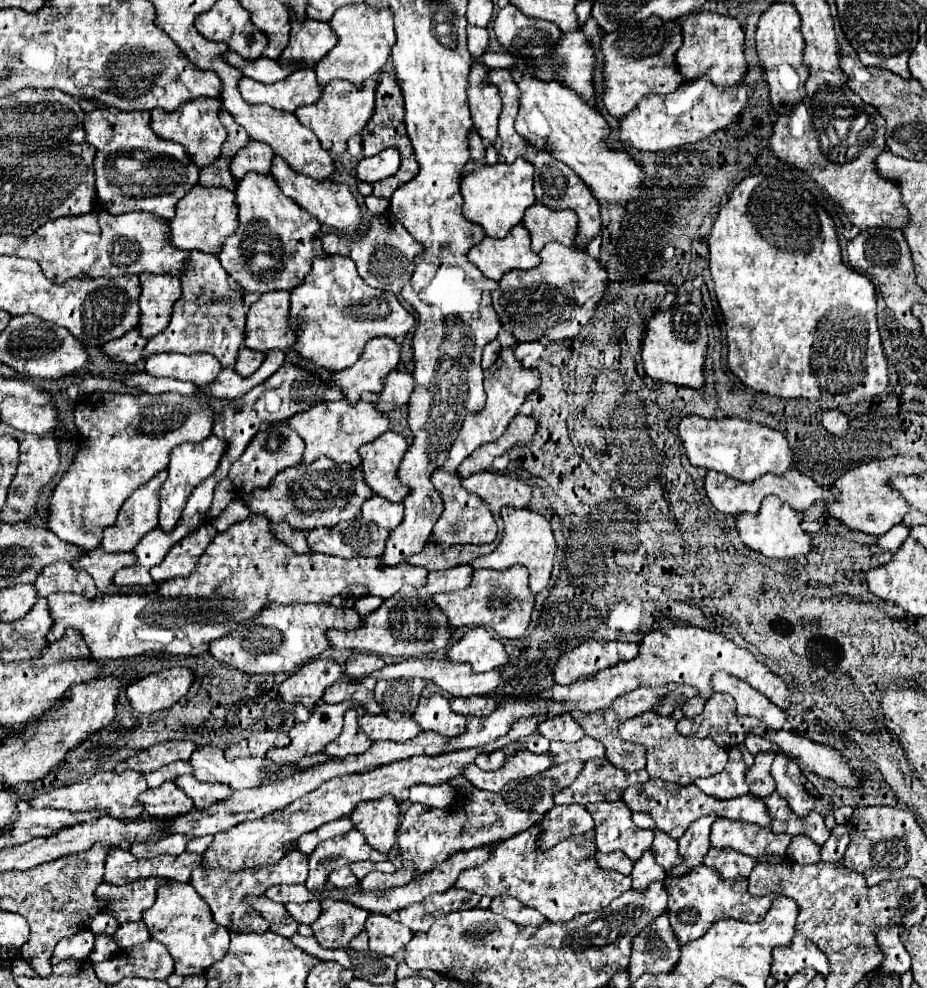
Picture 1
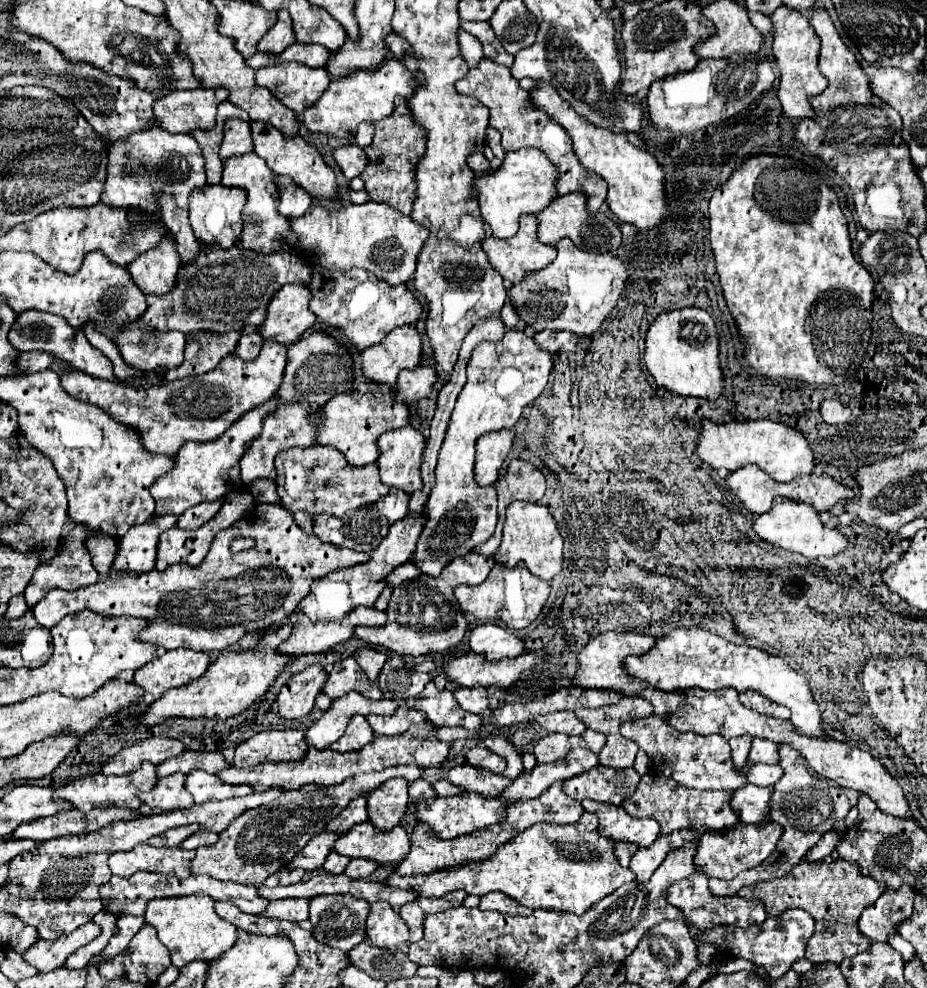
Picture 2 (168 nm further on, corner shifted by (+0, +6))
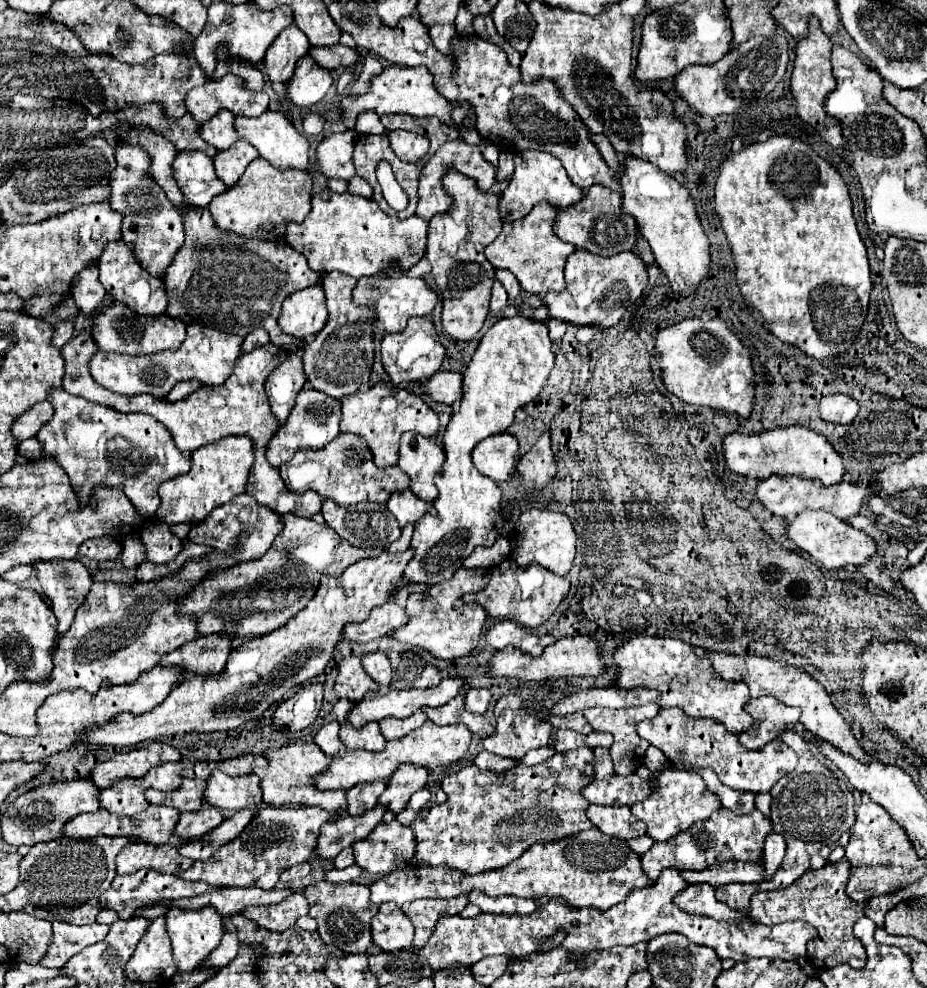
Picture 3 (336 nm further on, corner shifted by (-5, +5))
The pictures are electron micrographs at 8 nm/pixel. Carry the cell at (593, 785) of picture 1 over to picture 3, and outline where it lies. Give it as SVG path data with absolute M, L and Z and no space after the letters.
M632 774L632 776L612 776L612 780L594 780L588 788L584 788L584 798L590 804L600 804L600 806L632 806L634 802L642 802L644 798L648 798L652 792L650 782Z

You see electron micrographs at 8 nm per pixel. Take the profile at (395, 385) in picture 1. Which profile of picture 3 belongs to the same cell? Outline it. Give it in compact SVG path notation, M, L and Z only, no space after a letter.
M438 372L428 382L422 384L422 390L436 402L456 404L462 400L462 374L460 372Z

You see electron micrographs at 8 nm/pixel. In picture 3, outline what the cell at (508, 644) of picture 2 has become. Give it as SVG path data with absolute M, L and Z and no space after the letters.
M502 620L502 622L492 624L492 628L486 632L486 644L496 650L514 646L514 648L520 648L522 652L532 654L532 656L540 656L544 650L544 646L540 644L538 636L532 630L518 626L512 620Z

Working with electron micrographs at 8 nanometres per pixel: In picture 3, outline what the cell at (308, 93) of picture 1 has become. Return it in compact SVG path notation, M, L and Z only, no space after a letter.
M306 54L298 60L296 72L288 82L288 98L300 108L308 108L326 96L332 82L332 72L318 66L314 58Z

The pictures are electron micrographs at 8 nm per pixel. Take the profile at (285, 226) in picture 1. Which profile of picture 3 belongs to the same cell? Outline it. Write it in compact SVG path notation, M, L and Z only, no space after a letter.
M236 140L228 150L220 150L214 156L214 168L218 178L228 184L234 186L240 176L244 174L246 166L258 158L256 148L252 148L252 144L248 144L246 140Z

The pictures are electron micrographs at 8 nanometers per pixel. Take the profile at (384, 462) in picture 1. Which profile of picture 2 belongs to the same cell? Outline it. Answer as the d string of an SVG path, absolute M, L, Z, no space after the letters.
M411 425L387 431L377 439L379 449L379 477L387 487L401 489L405 493L413 493L423 487L419 465L421 453L425 449L423 435Z

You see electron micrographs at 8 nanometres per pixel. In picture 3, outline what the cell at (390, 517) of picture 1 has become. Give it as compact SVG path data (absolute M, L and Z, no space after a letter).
M398 490L392 494L392 498L388 500L388 510L398 518L400 526L404 528L406 524L414 524L418 518L422 518L424 514L432 514L436 516L436 510L432 504L420 500L418 496L414 496L410 490Z

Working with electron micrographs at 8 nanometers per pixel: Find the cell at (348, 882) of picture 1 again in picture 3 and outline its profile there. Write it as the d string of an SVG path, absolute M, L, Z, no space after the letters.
M344 848L336 858L334 858L334 866L336 868L348 868L348 866L352 866L354 864L354 852L352 852L352 848Z

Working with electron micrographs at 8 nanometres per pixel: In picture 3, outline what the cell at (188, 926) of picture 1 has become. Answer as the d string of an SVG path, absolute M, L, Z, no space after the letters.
M202 908L200 912L168 912L166 922L168 922L168 936L172 940L172 950L174 950L178 972L192 972L200 968L204 958L214 948L218 948L222 934L224 934L222 916L218 912L212 912L212 908Z

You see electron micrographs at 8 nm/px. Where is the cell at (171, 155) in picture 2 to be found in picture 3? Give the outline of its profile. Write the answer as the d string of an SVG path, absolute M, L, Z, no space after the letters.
M182 152L172 164L176 182L188 204L206 208L214 196L228 190L228 186L216 176L212 158L204 152Z

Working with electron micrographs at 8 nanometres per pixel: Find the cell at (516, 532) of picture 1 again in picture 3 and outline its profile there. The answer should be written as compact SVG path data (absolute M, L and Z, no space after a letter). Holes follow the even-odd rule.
M538 508L526 510L514 522L510 538L514 540L514 556L520 568L528 568L530 564L540 564L558 576L566 576L570 572L574 554L576 554L576 532L566 514L538 510ZM516 542L520 544L518 548L516 548Z

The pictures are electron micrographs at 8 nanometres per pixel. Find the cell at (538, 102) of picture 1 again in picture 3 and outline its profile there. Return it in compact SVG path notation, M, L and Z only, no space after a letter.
M624 156L622 162L626 166L626 172L620 176L624 188L622 212L638 220L638 228L648 240L660 270L670 282L670 288L678 296L690 298L710 270L710 240L704 234L694 200L678 180L660 172L660 168L634 160L632 156Z

